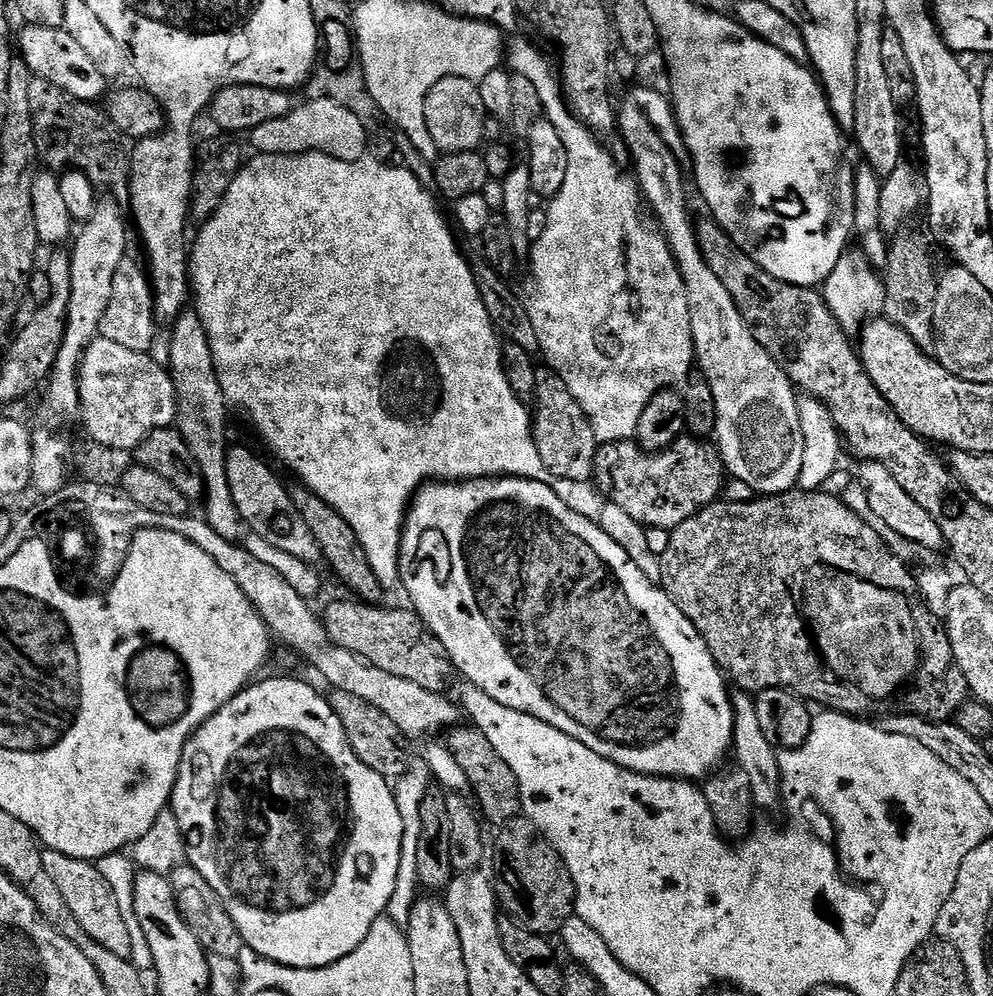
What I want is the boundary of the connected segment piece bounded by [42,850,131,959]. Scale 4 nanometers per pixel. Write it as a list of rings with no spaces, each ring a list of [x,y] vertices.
[[[44,850],[42,851],[42,866],[46,866],[46,874],[54,878],[58,890],[62,893],[62,898],[66,898],[66,906],[70,914],[78,918],[82,930],[86,930],[86,934],[90,934],[90,938],[94,938],[98,946],[106,946],[110,954],[131,959],[130,930],[126,928],[126,918],[122,918],[122,910],[118,908],[118,902],[106,878],[98,874],[95,863]]]

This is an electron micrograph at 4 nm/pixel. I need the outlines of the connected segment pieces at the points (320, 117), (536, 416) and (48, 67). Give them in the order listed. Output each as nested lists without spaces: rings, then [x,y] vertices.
[[[327,98],[308,100],[297,103],[286,118],[274,118],[274,122],[262,122],[250,133],[250,140],[262,156],[297,156],[303,152],[321,152],[330,158],[338,158],[342,162],[354,162],[365,159],[369,151],[370,133],[358,122],[346,106],[338,106],[338,102]]]
[[[547,366],[537,367],[536,399],[530,412],[532,421],[532,437],[538,446],[538,454],[542,458],[546,470],[563,480],[570,482],[589,482],[594,473],[590,467],[590,448],[588,440],[596,440],[596,428],[590,426],[590,418],[578,406],[574,394],[570,394],[570,386],[562,382],[558,373]]]
[[[25,25],[22,30],[19,40],[18,37],[16,40],[18,52],[37,79],[52,82],[59,89],[66,90],[71,97],[88,103],[97,103],[107,95],[110,86],[108,78],[98,70],[98,66],[94,65],[86,50],[68,31],[63,28],[32,25]]]

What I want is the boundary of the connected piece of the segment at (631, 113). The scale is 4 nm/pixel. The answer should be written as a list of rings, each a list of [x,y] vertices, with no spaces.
[[[625,102],[618,108],[618,136],[622,141],[627,155],[632,155],[632,164],[636,167],[634,171],[634,179],[638,185],[639,191],[642,193],[642,200],[645,205],[652,207],[652,212],[656,215],[659,231],[668,242],[668,249],[672,252],[672,257],[676,263],[676,268],[680,272],[680,280],[686,286],[686,302],[690,302],[690,318],[692,319],[692,345],[696,348],[695,363],[698,365],[699,371],[702,372],[706,379],[709,380],[710,388],[714,394],[714,402],[717,403],[717,422],[714,433],[714,444],[720,453],[720,459],[724,461],[724,466],[729,477],[732,476],[736,480],[741,480],[748,488],[753,488],[753,493],[760,496],[778,496],[781,492],[791,492],[797,487],[799,482],[799,474],[803,466],[803,436],[802,427],[799,422],[799,399],[797,389],[794,387],[788,375],[785,374],[778,366],[778,362],[774,362],[774,358],[770,358],[770,354],[762,346],[758,346],[756,339],[750,334],[750,330],[746,326],[746,322],[742,318],[742,314],[738,310],[738,306],[734,306],[734,298],[730,298],[730,290],[726,290],[726,286],[718,278],[718,274],[714,274],[714,270],[710,270],[710,266],[706,262],[704,255],[700,250],[700,243],[696,238],[696,227],[694,219],[688,213],[688,196],[684,193],[684,172],[685,169],[674,158],[674,154],[670,150],[670,146],[666,146],[666,142],[662,142],[662,138],[658,135],[658,130],[654,130],[654,126],[650,126],[650,118],[646,118],[646,114],[642,114],[642,110],[637,104]]]

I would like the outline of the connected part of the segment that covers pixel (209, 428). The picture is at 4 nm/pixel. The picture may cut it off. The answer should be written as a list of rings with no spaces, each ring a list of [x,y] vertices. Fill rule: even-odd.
[[[185,309],[183,314],[173,321],[170,331],[172,336],[168,346],[167,365],[172,373],[175,384],[177,423],[176,427],[189,446],[194,458],[202,468],[204,480],[204,517],[208,525],[217,531],[220,538],[237,541],[242,534],[242,521],[231,497],[230,484],[226,479],[225,454],[228,449],[226,442],[226,418],[229,405],[222,394],[218,382],[217,370],[214,366],[213,351],[210,350],[209,339],[205,327],[195,309]]]

